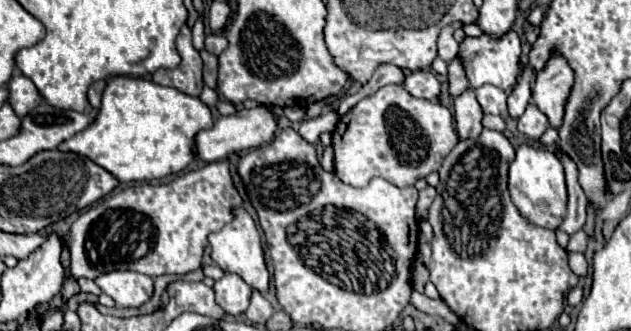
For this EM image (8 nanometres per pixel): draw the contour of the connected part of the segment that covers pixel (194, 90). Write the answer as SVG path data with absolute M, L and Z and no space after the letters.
M186 24L178 38L176 38L176 50L182 58L180 66L174 70L156 70L152 74L152 80L160 86L172 86L176 90L182 90L188 96L200 96L202 92L202 58L192 46L192 30Z

